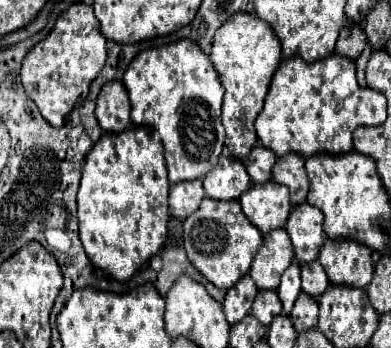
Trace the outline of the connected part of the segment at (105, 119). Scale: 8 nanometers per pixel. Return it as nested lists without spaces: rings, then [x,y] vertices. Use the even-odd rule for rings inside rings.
[[[107,82],[99,92],[95,118],[103,132],[123,132],[131,126],[129,108],[131,104],[125,86],[121,82]]]

